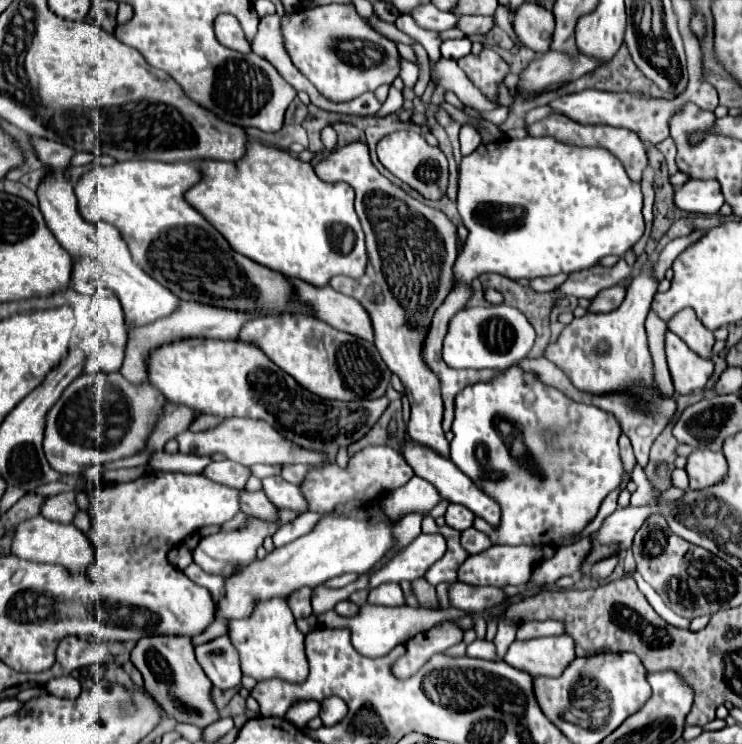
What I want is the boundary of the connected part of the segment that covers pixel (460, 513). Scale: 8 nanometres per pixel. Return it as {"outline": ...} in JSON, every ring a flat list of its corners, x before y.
{"outline":[[449,504,447,512,445,512,445,524,455,528,455,530,459,530,459,532,467,530,469,526,473,526,473,518,475,518,473,512,463,508,461,504]]}

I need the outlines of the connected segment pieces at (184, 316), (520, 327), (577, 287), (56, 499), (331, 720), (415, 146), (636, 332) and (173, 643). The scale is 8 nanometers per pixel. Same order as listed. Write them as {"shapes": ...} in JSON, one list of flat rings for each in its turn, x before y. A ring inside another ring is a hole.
{"shapes":[[[179,300,179,308,173,312,173,316,167,316,159,322,151,322,151,324,129,330,125,360,123,360,123,366,119,372,133,384,147,382,145,360,147,360,149,350,153,350,165,342,173,342,173,340,181,340,181,338,221,338,221,340,237,338,243,324,251,322,253,318,255,316,247,316,243,312,231,312,231,308,207,308,207,304,195,304,195,302]],[[507,304,463,308,451,318,447,326,447,336,443,340,443,360,451,368,509,368,527,356,533,342,535,330,517,308]],[[621,258,613,268,589,268,583,272,575,272,571,274,559,288,559,292,563,292,565,296,575,296,575,298,595,298,601,290,611,288,621,284,625,278,631,276,631,268,627,266,627,262]],[[61,492,55,496,47,496,41,504,41,514,51,520,59,522,71,522,77,512,75,504,75,492]],[[331,696,331,698,321,702,319,718,323,720,323,726,333,726,335,722,339,724,345,716,347,716,347,704,341,698]],[[397,130,397,132,389,134,389,136,385,136,377,144,377,156,379,156,379,162,391,174,395,174,399,180,409,184,411,188,415,188,423,198,439,200,441,196,445,196,447,178,449,178,447,158,439,148,429,146,427,140,423,138,423,134,413,132,413,130]],[[647,262,643,270,633,276,627,296,617,310,609,314,585,314,581,318,573,318,573,322,563,328,559,338,545,348,543,356,567,372,567,378,575,384,575,388,591,394,603,394,623,392,631,380,635,380,635,386,655,384,653,360,645,334,645,318,657,292,657,280,651,276,651,266,653,264],[599,344,607,344,607,352,597,352]],[[147,636,131,650,131,662,143,674,145,688,155,696,167,716,179,722,189,722,205,728,219,720,219,712,211,700,213,684,207,680,203,668,195,660,195,646,191,636]]]}

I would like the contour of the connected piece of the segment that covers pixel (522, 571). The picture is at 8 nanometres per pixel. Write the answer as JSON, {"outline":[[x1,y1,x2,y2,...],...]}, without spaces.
{"outline":[[495,544,479,554,473,554,469,556,461,568,459,568,459,582,465,582,465,584,473,584,473,586,507,586,507,584,513,584,513,586,519,586,519,584,525,584,529,578,531,578,531,566,537,562,537,560,543,560,543,558,551,558,555,554,555,548,541,548,541,546,503,546,503,544]]}

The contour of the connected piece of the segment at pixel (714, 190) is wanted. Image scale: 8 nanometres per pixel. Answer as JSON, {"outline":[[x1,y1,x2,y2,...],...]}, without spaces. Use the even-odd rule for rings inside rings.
{"outline":[[687,180,675,190,673,202,689,214,717,214,725,200,715,180]]}

